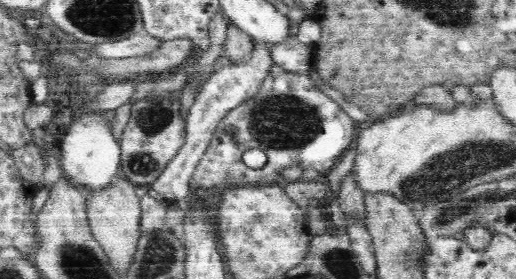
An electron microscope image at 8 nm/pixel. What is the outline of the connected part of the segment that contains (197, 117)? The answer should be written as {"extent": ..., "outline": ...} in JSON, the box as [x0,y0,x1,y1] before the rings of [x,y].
{"extent":[143,41,275,208],"outline":[[[255,41],[254,51],[248,59],[239,64],[225,65],[209,76],[207,82],[199,90],[195,103],[188,111],[188,118],[186,119],[187,137],[183,147],[167,163],[159,178],[143,189],[146,193],[153,196],[159,203],[163,202],[167,208],[171,204],[178,204],[179,201],[189,197],[189,189],[193,186],[192,176],[205,154],[215,128],[229,111],[240,107],[249,98],[259,94],[259,89],[265,81],[267,72],[275,65],[271,60],[271,48],[273,48],[271,42]]]}

